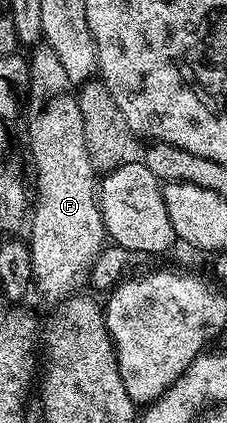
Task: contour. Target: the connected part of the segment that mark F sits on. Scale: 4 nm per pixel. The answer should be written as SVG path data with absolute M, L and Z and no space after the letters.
M45 45L35 46L29 52L28 62L30 87L24 100L24 119L26 115L26 139L30 142L30 159L34 162L32 214L28 219L32 287L35 292L38 290L40 298L58 305L81 288L78 286L81 285L82 279L84 283L84 278L94 260L101 254L108 236L106 227L102 224L102 210L98 208L96 172L84 145L84 117L80 113L78 96L72 90L68 69L64 69L60 57L56 57L56 53Z

